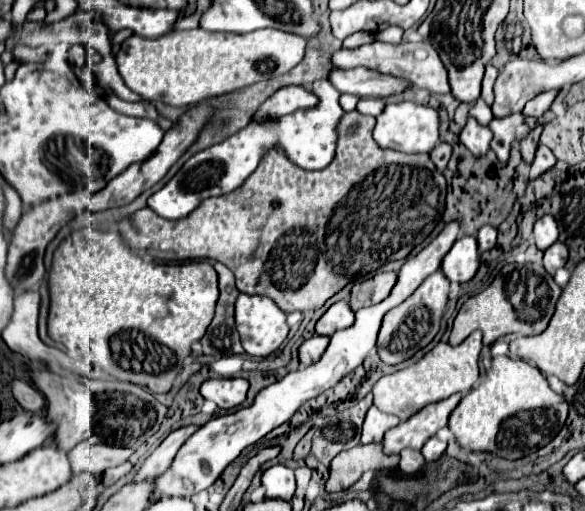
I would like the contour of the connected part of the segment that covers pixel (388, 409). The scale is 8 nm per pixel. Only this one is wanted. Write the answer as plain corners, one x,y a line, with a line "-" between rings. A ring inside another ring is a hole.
481,331
471,333
461,345
453,347
449,343
439,343
435,345
421,361
417,361
415,365
401,369
393,375
385,375
381,377
375,385
373,385
373,405
377,409
381,409
383,413
391,413
397,415
401,421
409,419
411,415
415,415
419,409
423,409
429,403
435,401
443,401
453,393
469,393
475,385
475,381
479,379
479,353
481,353

